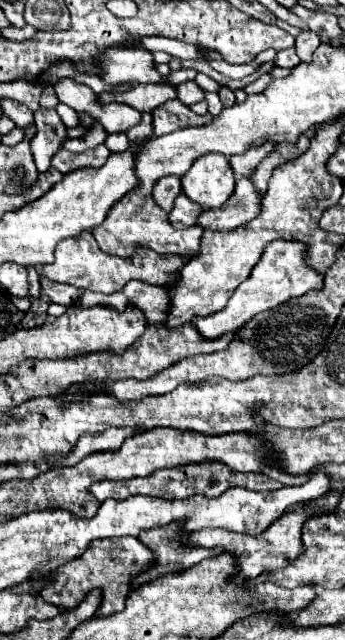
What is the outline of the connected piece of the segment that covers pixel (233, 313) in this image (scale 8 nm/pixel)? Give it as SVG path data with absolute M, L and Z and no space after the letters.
M274 241L270 243L270 247L266 247L262 259L258 261L258 265L254 267L254 271L250 273L250 277L238 287L238 291L234 291L234 295L230 297L228 305L208 317L194 317L192 325L196 327L196 331L202 335L202 339L218 339L224 333L232 333L238 327L242 327L244 323L248 323L254 315L268 311L288 299L300 297L304 293L308 293L310 289L318 289L322 287L322 279L316 271L312 271L310 267L304 265L302 255L306 253L306 245L298 243L298 241Z

